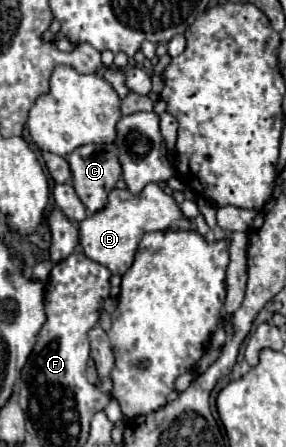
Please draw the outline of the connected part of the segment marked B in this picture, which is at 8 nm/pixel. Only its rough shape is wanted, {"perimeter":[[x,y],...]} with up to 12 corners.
{"perimeter":[[160,185],[112,189],[78,223],[88,259],[124,275],[144,233],[188,229]]}

